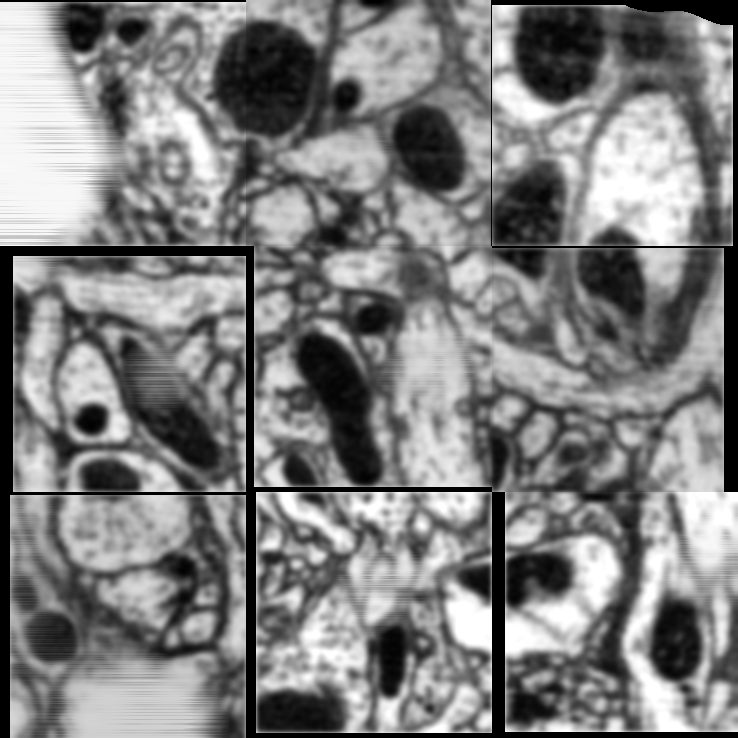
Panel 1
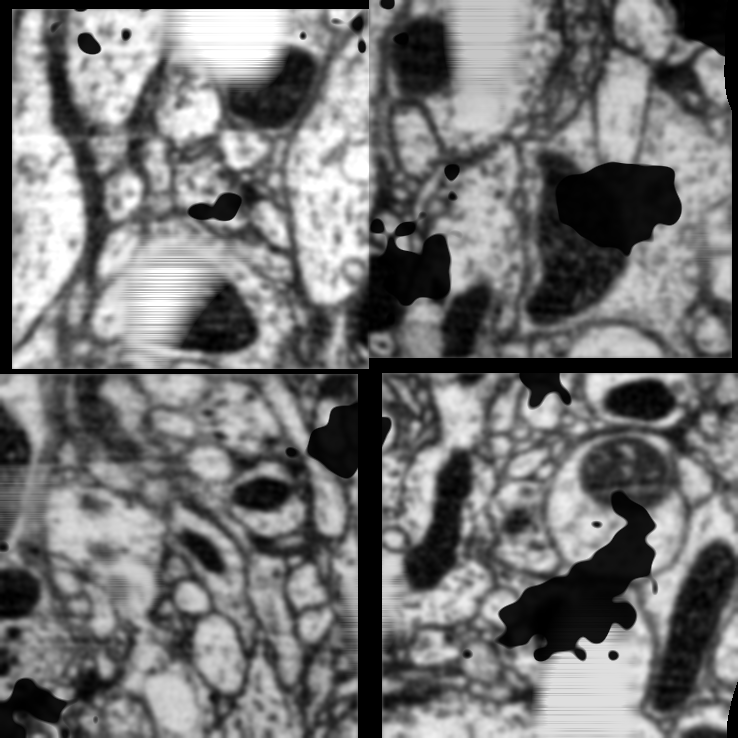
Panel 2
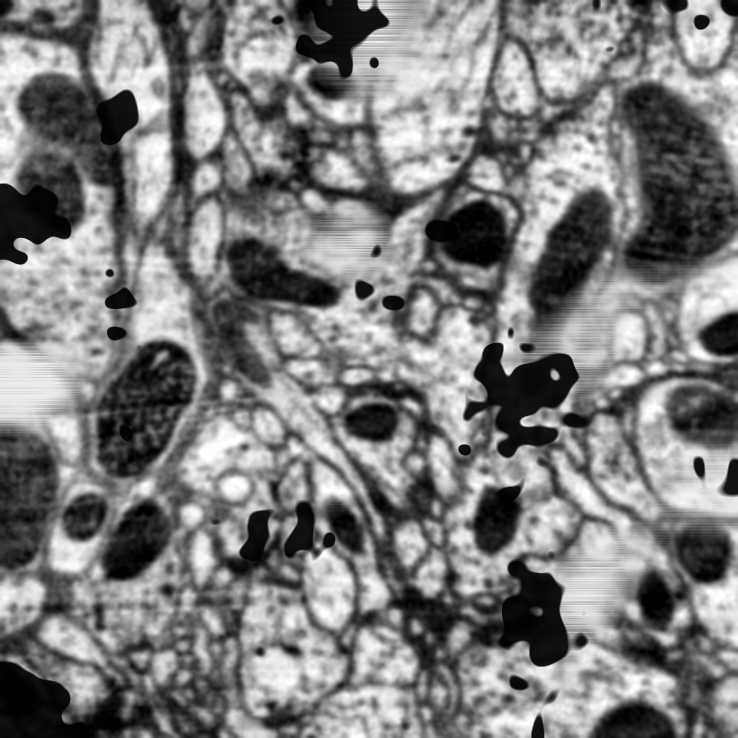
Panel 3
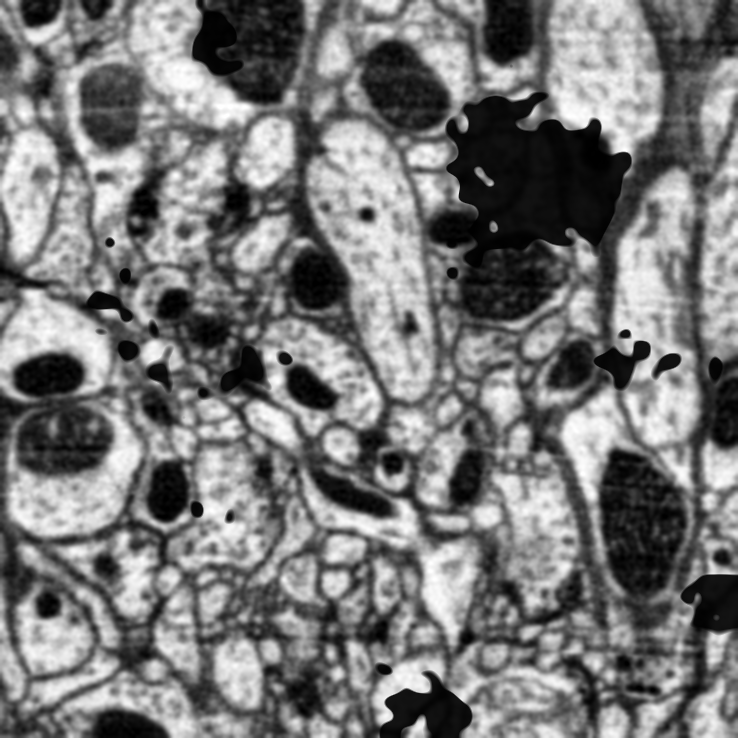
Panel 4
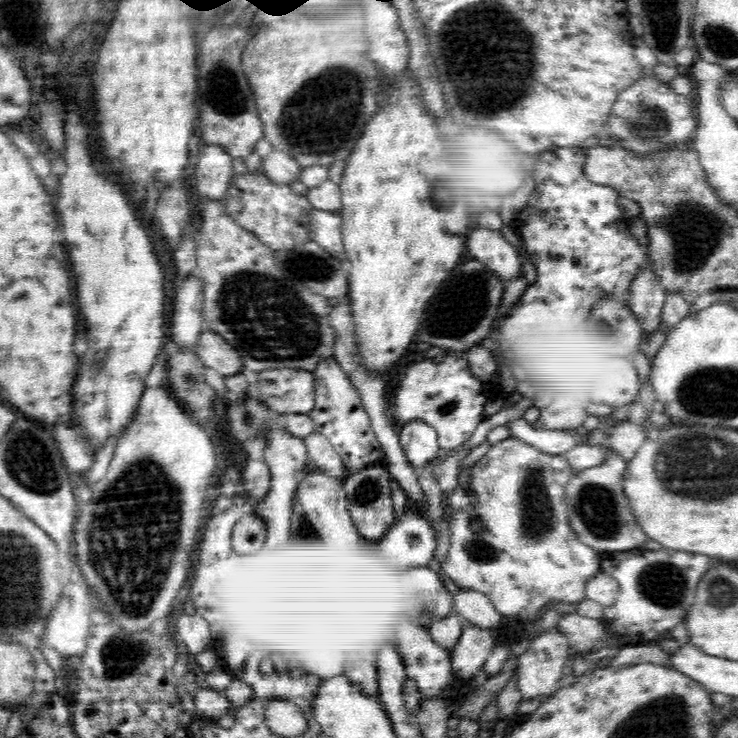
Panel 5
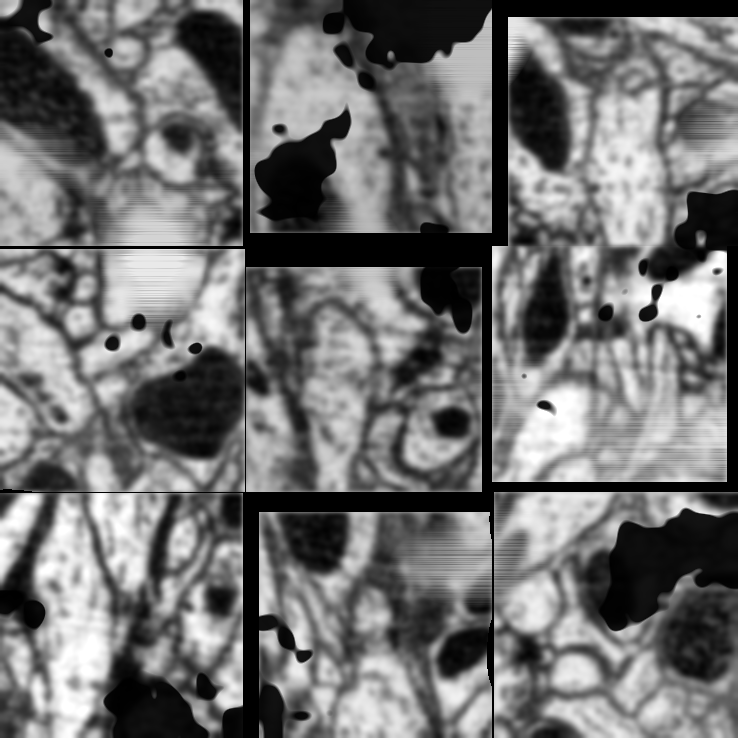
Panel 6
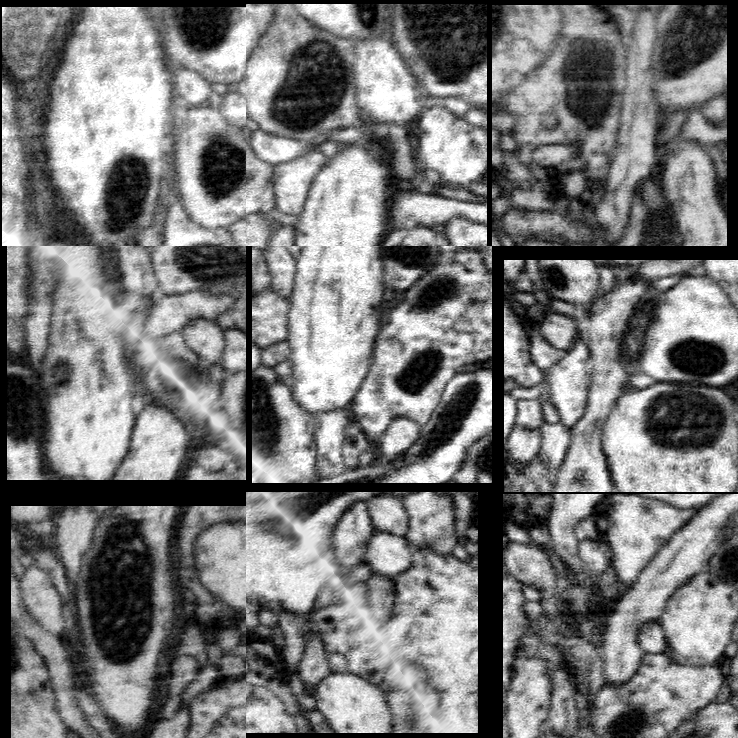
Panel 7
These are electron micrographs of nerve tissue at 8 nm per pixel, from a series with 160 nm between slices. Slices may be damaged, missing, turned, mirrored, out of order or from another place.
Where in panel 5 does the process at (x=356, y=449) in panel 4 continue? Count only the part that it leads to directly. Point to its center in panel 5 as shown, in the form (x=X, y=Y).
(x=420, y=443)

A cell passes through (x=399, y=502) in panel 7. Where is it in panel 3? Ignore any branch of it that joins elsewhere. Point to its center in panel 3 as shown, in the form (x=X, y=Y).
(x=410, y=542)

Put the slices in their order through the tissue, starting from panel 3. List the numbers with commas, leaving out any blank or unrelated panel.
3, 2, 5, 4, 7, 1, 6

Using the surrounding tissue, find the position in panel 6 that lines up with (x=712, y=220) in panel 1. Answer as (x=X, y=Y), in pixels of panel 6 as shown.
(x=391, y=125)

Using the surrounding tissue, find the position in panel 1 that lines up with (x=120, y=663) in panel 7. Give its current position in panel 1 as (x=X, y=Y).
(x=677, y=679)

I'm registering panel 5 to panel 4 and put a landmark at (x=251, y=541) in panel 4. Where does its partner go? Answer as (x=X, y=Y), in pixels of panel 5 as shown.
(x=512, y=573)

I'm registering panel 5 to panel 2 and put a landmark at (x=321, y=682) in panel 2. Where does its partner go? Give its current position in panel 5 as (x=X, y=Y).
(x=469, y=698)

